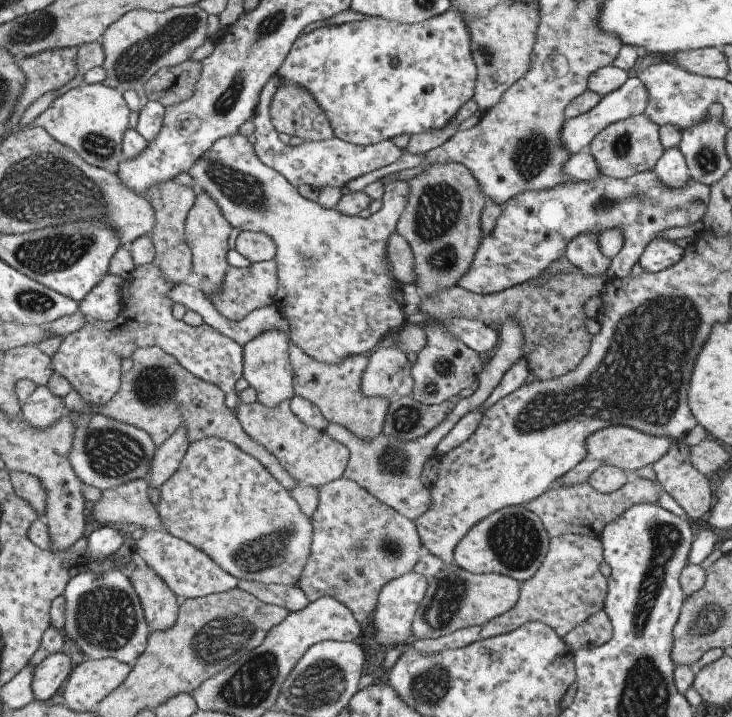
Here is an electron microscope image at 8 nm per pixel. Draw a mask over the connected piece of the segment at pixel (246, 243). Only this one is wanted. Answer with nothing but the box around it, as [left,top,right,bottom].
[235,231,275,263]

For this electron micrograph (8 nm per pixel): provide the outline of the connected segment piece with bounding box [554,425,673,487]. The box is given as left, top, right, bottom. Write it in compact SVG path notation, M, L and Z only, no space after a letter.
M606 426L588 434L585 441L585 456L571 470L562 474L554 484L570 487L585 483L594 470L605 465L619 467L623 472L631 475L633 471L652 465L664 452L667 452L671 439L648 435L638 430L623 426Z

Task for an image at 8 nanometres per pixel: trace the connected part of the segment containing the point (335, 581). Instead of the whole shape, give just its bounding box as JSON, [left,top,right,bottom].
[295,476,422,632]

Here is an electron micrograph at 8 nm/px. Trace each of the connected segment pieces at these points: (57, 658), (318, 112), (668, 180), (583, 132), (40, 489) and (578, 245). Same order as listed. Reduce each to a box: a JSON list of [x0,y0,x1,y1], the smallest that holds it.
[[30,652,71,701],[269,82,333,141],[652,146,689,187],[560,77,648,155],[8,471,46,520],[564,233,610,276]]

